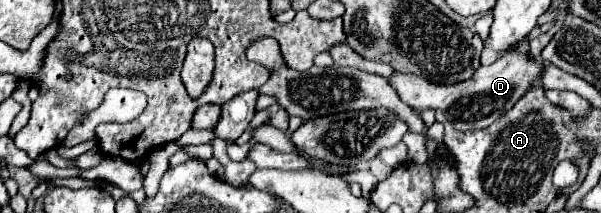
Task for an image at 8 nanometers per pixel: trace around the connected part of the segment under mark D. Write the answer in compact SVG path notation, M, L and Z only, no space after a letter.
M511 51L499 57L489 67L479 67L469 81L459 85L431 85L423 77L415 73L399 73L393 71L389 83L401 97L401 101L417 111L421 109L441 109L451 125L459 131L469 129L483 129L497 121L503 113L507 113L531 87L539 85L539 77L545 69L545 63L535 61L529 57L527 51Z

